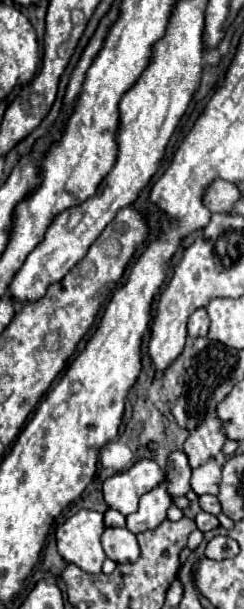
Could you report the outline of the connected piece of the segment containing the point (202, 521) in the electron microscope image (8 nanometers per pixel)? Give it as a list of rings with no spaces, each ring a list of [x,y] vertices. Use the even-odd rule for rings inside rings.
[[[201,511],[201,513],[195,517],[195,523],[197,523],[197,529],[201,529],[201,531],[211,531],[211,529],[219,527],[217,517],[211,515],[211,513],[205,513],[205,511]]]

